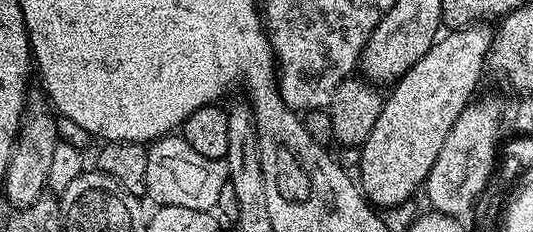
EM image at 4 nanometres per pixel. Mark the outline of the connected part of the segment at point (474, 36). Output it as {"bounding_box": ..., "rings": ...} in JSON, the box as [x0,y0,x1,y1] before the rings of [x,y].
{"bounding_box":[357,25,493,209],"rings":[[[472,25],[448,30],[448,35],[437,38],[428,52],[390,88],[391,95],[389,91],[384,98],[377,125],[373,125],[369,137],[357,151],[357,183],[368,203],[386,209],[412,198],[416,194],[414,191],[426,184],[427,175],[433,169],[433,161],[437,161],[437,153],[441,153],[441,145],[445,145],[445,137],[449,137],[449,129],[453,129],[453,121],[457,121],[468,103],[476,98],[475,89],[483,79],[483,67],[485,71],[488,66],[493,38],[492,28],[487,27],[490,26]]]}

